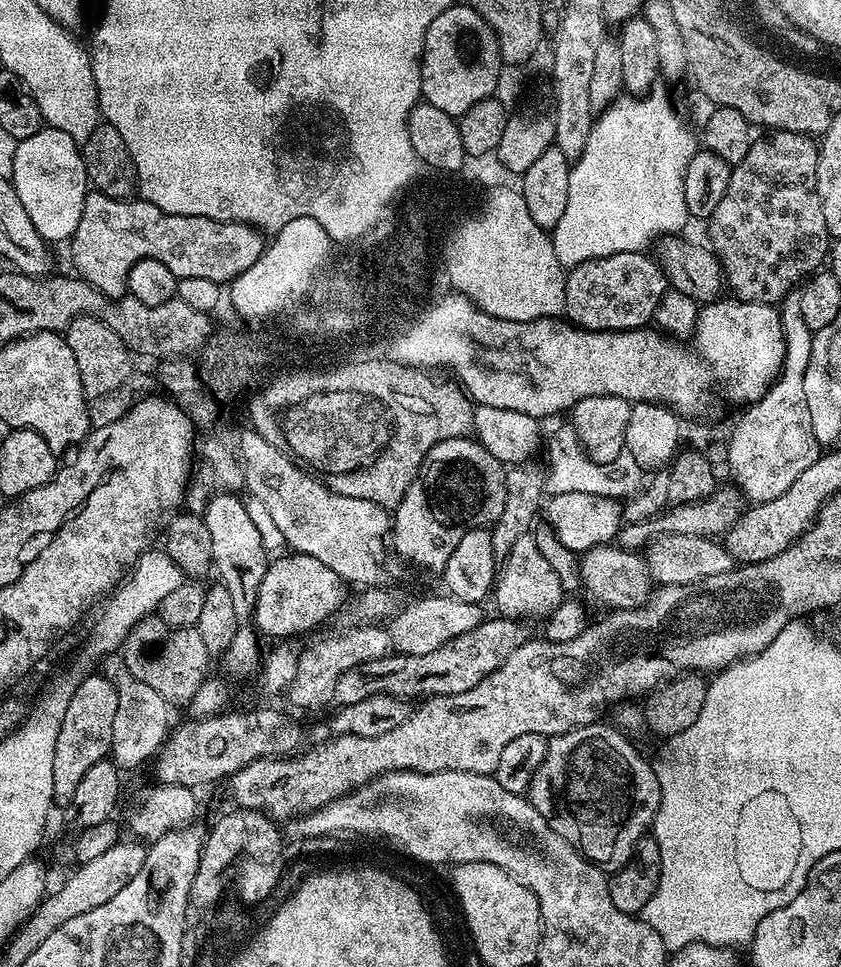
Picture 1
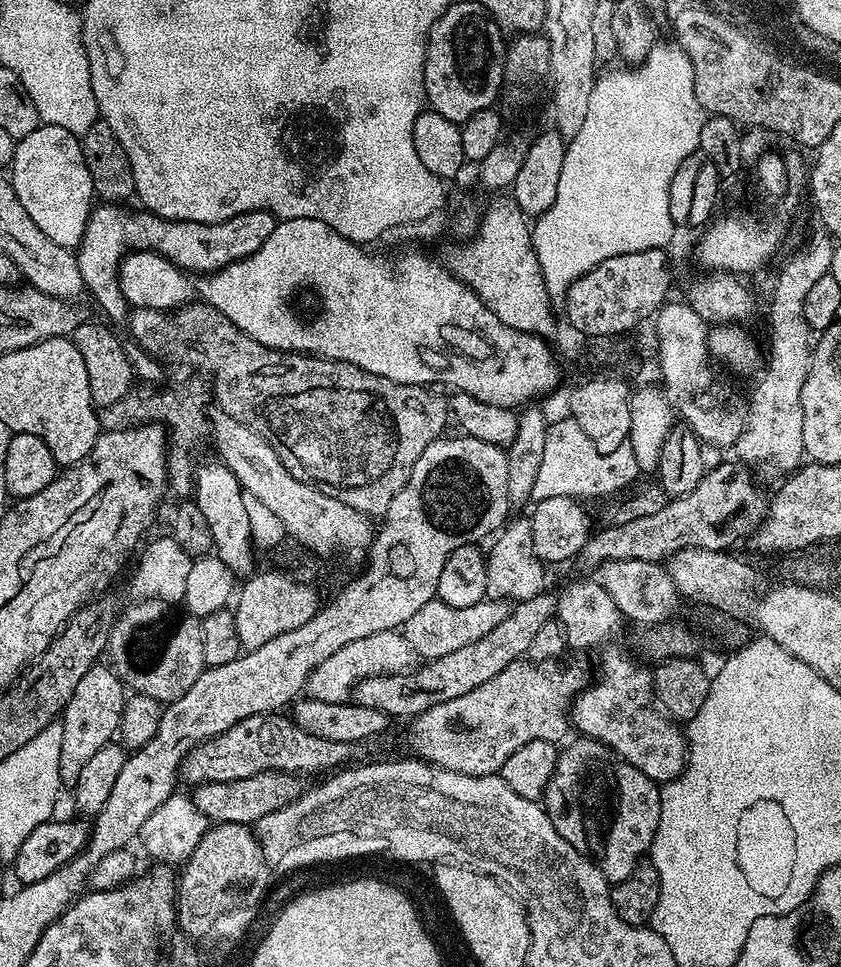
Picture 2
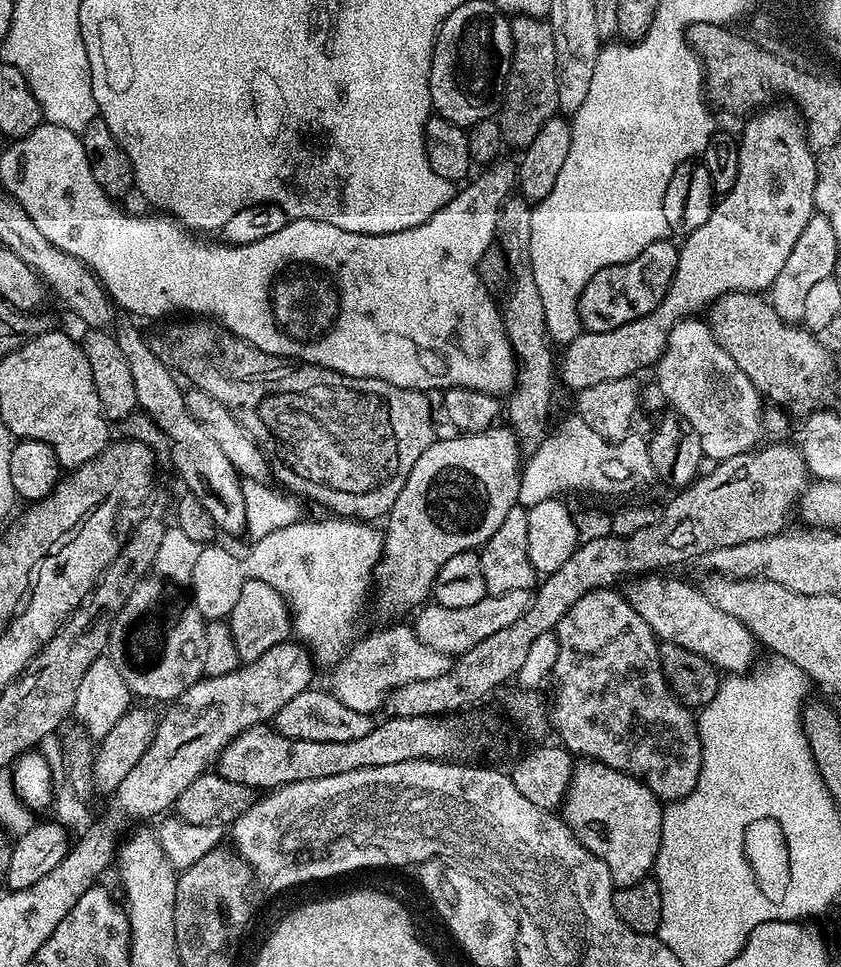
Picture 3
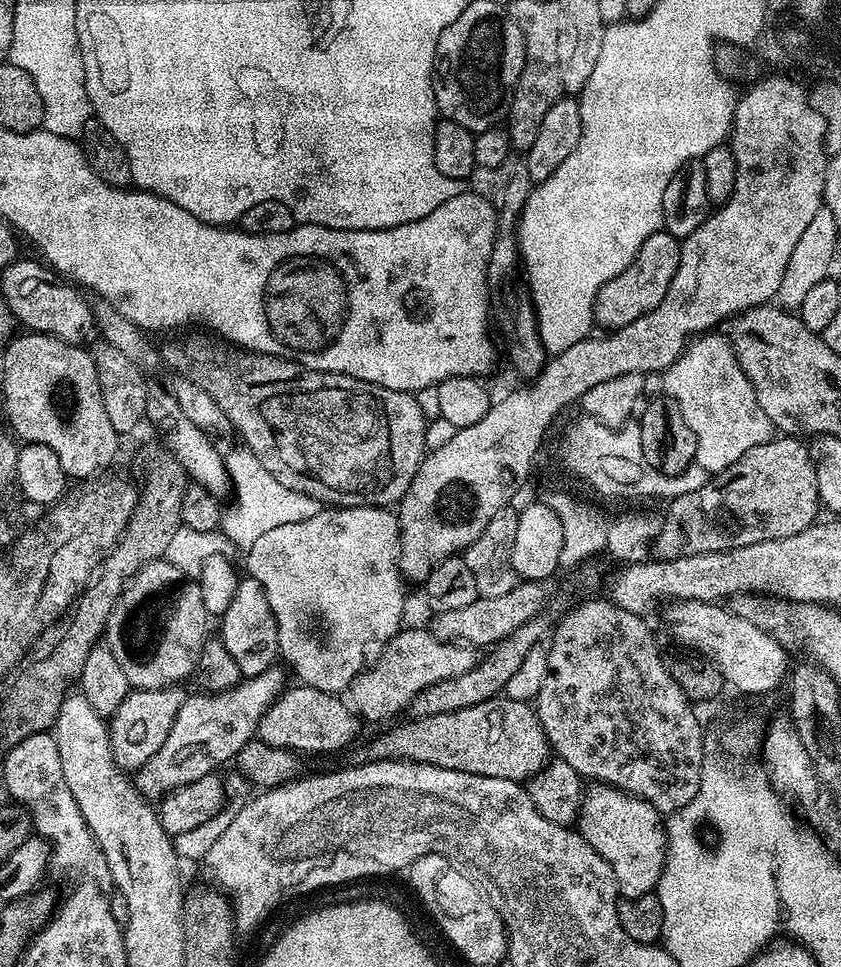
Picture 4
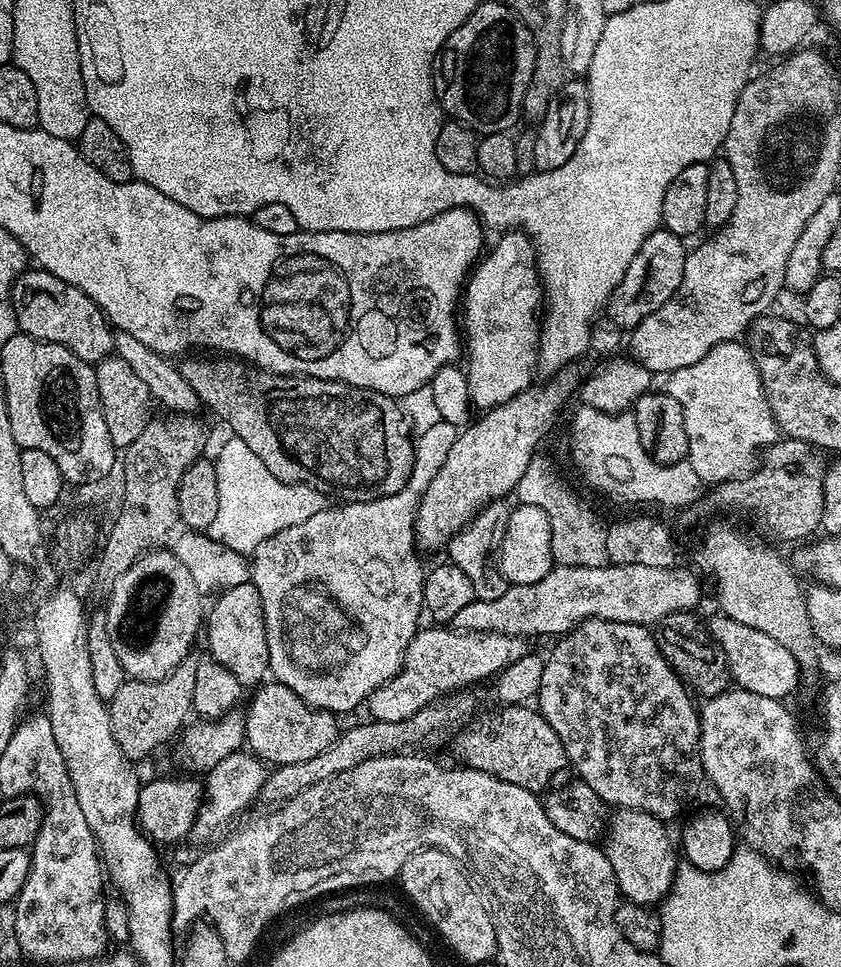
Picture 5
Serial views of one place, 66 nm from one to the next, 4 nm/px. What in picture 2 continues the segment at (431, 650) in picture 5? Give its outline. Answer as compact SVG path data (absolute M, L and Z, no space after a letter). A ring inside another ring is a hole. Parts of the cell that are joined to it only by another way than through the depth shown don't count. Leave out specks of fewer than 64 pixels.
M399 631L370 634L370 638L358 638L358 642L350 642L350 646L342 646L342 650L334 650L334 654L330 654L330 658L326 658L310 674L306 692L311 699L318 702L343 704L366 678L393 676L395 672L407 672L413 667L412 660L414 661L412 648Z

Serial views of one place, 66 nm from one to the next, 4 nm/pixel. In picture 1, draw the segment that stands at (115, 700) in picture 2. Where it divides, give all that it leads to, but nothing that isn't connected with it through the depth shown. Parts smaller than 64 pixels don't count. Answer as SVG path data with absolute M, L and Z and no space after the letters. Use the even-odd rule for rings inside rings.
M102 674L92 675L85 675L78 690L74 690L74 698L70 698L66 714L62 714L62 730L58 730L58 743L54 745L54 801L60 806L70 803L86 770L111 753L118 736L118 690Z

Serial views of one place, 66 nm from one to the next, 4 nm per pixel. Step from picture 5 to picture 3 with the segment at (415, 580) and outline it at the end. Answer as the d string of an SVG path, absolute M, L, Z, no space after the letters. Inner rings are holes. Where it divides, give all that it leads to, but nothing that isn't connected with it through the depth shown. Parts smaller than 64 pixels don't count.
M333 515L332 520L307 520L282 526L266 538L251 541L246 567L251 579L274 586L288 603L292 632L307 646L317 665L334 666L356 643L360 611L374 588L376 567L384 554L384 534L375 523Z

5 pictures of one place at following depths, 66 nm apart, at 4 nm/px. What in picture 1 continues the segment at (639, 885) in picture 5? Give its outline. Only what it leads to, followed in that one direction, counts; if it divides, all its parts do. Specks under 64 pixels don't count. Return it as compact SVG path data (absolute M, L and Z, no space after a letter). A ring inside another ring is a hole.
M600 723L581 724L579 728L572 728L569 732L563 732L551 737L546 750L546 758L542 758L542 766L538 766L526 796L527 799L531 800L534 810L538 810L538 814L542 814L542 818L546 818L550 830L554 830L554 834L558 834L558 838L566 838L566 842L570 842L570 846L574 846L589 862L595 864L598 868L603 868L605 873L611 874L627 866L636 851L636 844L651 829L652 822L656 819L656 811L660 805L660 787L658 786L655 767L651 763L648 765L636 753L631 742L622 736L624 734L617 727L607 728L606 725Z

